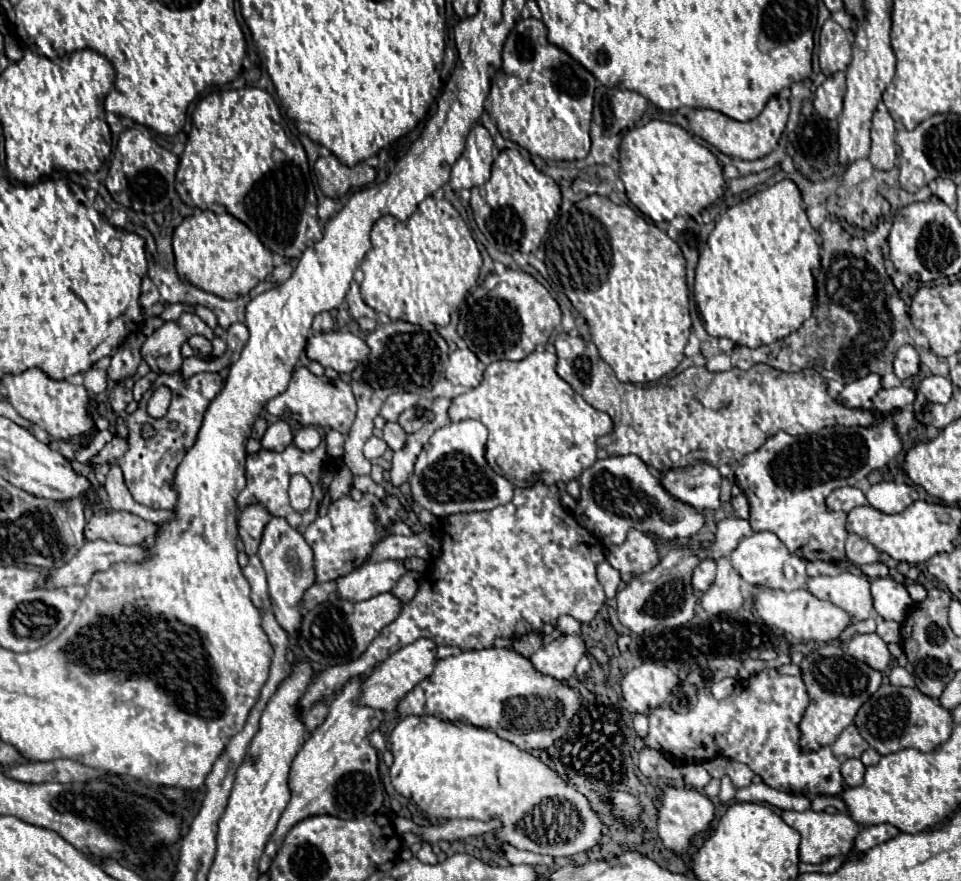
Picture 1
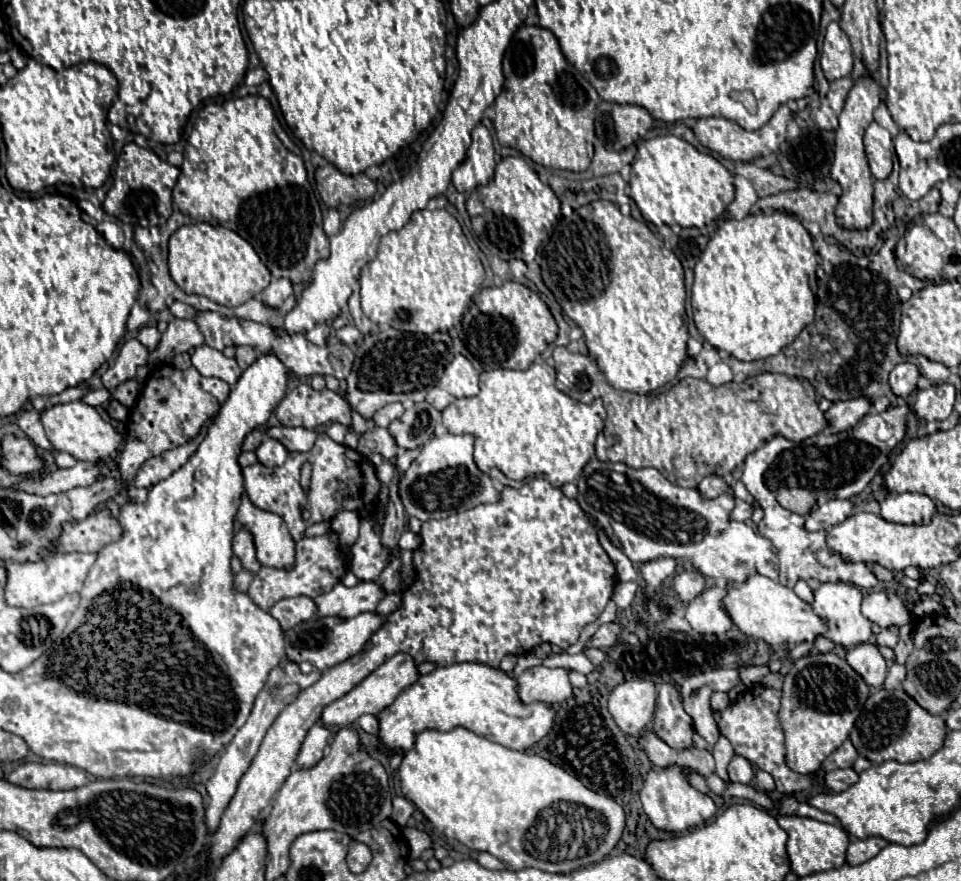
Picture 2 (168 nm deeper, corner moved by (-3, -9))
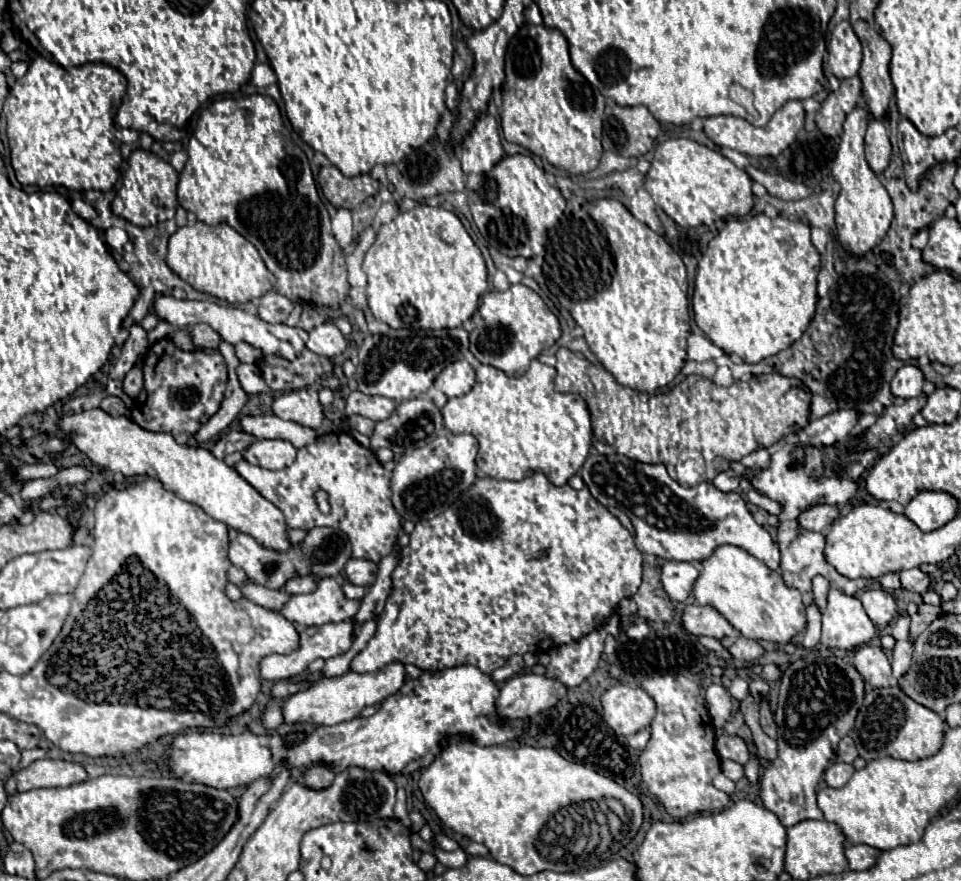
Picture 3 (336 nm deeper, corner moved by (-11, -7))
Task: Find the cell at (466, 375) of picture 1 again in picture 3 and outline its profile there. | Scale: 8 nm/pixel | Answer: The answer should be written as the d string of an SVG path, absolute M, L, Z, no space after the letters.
M457 360L451 366L443 368L433 382L433 386L447 398L467 394L473 388L473 384L475 384L475 370L469 366L467 360Z

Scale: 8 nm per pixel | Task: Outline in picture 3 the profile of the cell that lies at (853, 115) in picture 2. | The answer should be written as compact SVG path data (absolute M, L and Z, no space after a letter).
M855 108L851 114L847 114L839 150L831 164L831 174L841 184L841 192L835 200L837 238L839 238L839 244L847 252L855 254L857 258L867 254L873 246L877 246L883 240L883 236L887 234L887 228L891 224L891 218L893 218L891 198L865 160L863 136L867 130L867 118L869 118L869 112L865 108Z

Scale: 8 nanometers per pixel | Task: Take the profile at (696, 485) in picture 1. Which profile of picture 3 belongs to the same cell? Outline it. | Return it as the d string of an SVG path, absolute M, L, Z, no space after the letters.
M721 472L721 474L713 480L713 484L715 484L719 490L723 490L723 492L733 492L733 490L739 488L739 480L741 480L741 476L735 474L735 472Z

